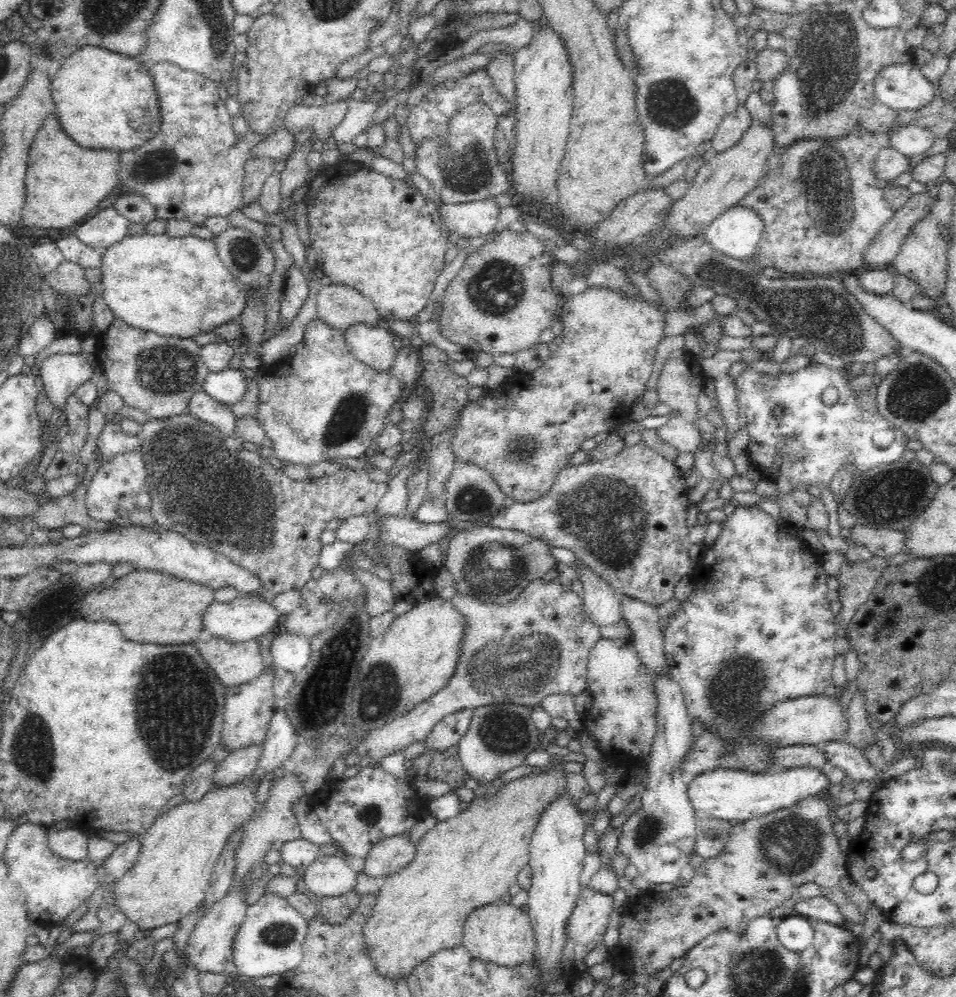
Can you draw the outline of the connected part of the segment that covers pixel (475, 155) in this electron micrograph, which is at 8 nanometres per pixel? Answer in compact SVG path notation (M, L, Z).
M483 102L468 104L466 108L458 110L456 114L450 116L448 124L448 134L434 136L434 138L424 138L422 142L416 144L415 162L416 171L419 172L441 198L441 202L446 204L460 204L472 201L494 199L498 194L508 193L510 189L510 177L502 167L496 154L493 138L497 129L496 115L492 109Z

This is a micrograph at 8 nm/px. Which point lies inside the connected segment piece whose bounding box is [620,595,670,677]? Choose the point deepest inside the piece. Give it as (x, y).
(642, 618)

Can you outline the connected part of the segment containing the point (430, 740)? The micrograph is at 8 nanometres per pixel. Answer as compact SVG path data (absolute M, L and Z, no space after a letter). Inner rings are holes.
M470 708L445 716L434 725L434 728L430 730L430 734L424 740L412 742L412 744L404 748L403 755L405 760L412 760L429 748L435 754L436 751L440 752L458 744L459 740L466 734L472 717L473 711Z

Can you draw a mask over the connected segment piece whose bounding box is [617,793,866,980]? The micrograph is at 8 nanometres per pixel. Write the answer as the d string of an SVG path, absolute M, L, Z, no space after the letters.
M811 796L794 802L788 808L763 814L758 818L739 821L724 850L717 856L705 858L700 866L694 868L693 879L687 886L676 886L668 892L648 892L640 896L622 914L622 926L619 927L619 942L630 950L630 964L635 974L644 974L649 979L668 968L675 958L685 955L694 945L714 931L727 928L736 933L744 933L745 928L754 919L770 913L782 906L785 900L794 898L797 889L806 882L818 885L819 894L839 907L845 921L863 924L866 917L851 902L841 888L841 878L848 873L847 853L840 850L833 803L828 796Z

